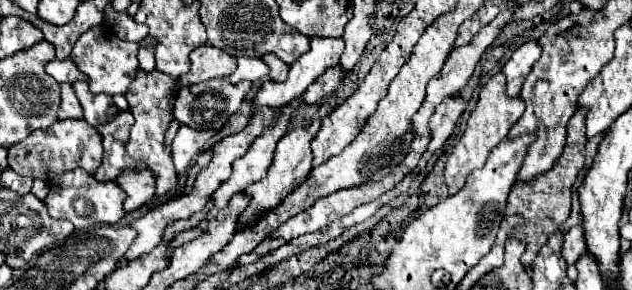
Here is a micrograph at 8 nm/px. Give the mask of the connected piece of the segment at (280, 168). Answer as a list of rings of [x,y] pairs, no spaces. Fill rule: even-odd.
[[[309,127],[291,129],[285,137],[281,137],[281,141],[277,143],[273,161],[269,165],[267,177],[263,177],[261,181],[253,183],[253,187],[245,189],[245,195],[249,195],[251,201],[249,201],[247,209],[241,213],[241,217],[237,219],[237,231],[247,229],[247,225],[251,223],[251,219],[273,211],[281,203],[281,199],[285,199],[295,189],[297,183],[303,183],[309,177],[309,173],[311,173],[311,161],[313,161],[313,153],[311,153],[311,145],[309,143],[311,143],[313,135],[307,133],[307,129]]]

